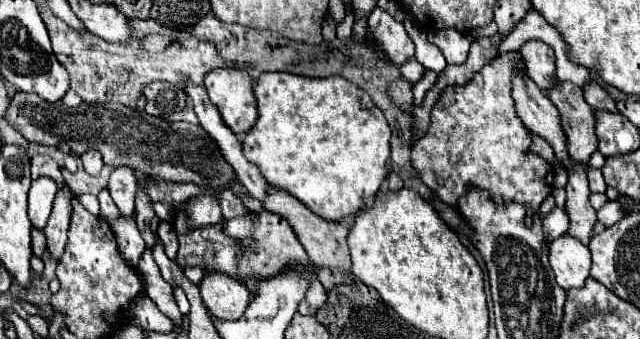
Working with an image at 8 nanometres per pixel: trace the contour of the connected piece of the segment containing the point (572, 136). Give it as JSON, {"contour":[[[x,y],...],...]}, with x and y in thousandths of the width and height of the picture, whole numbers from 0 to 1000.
{"contour":[[[875,242],[859,271],[859,295],[875,324],[878,354],[884,354],[881,389],[888,401],[888,448],[900,478],[919,478],[922,454],[934,442],[931,407],[931,342],[928,324],[916,307],[909,260],[894,242]]]}

